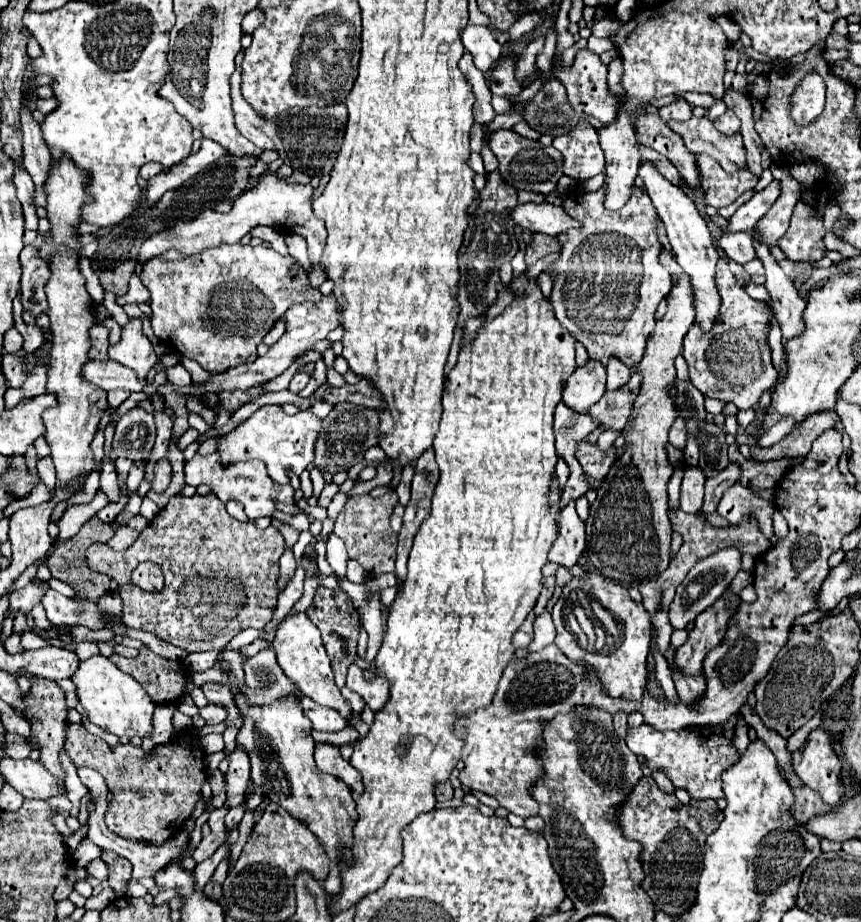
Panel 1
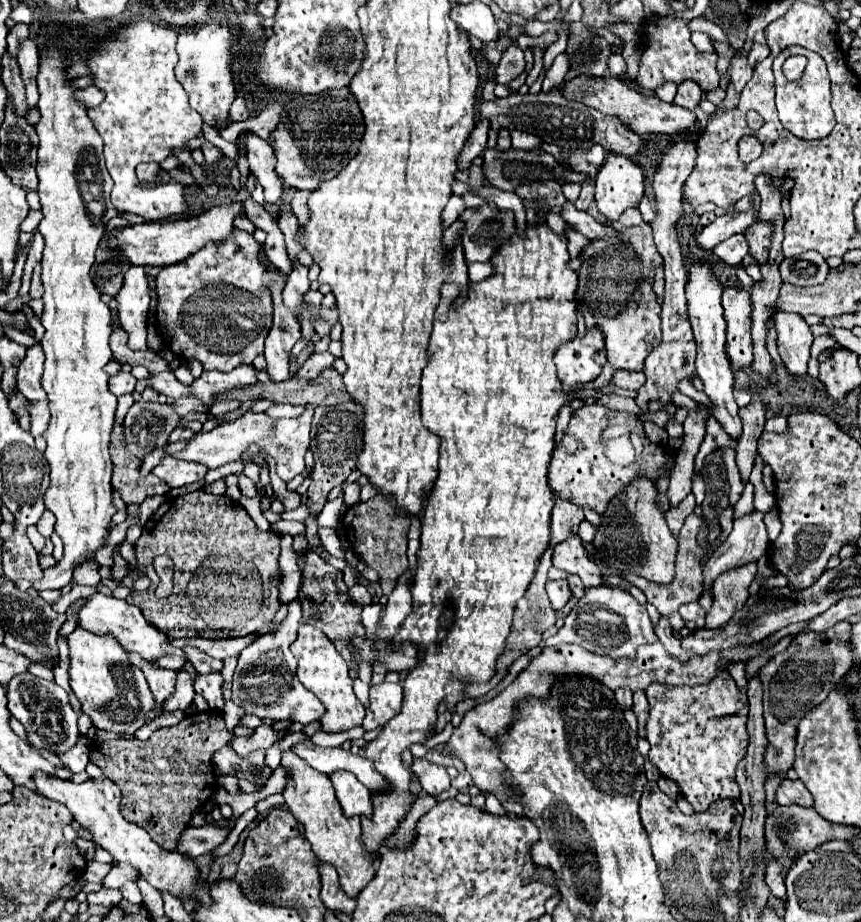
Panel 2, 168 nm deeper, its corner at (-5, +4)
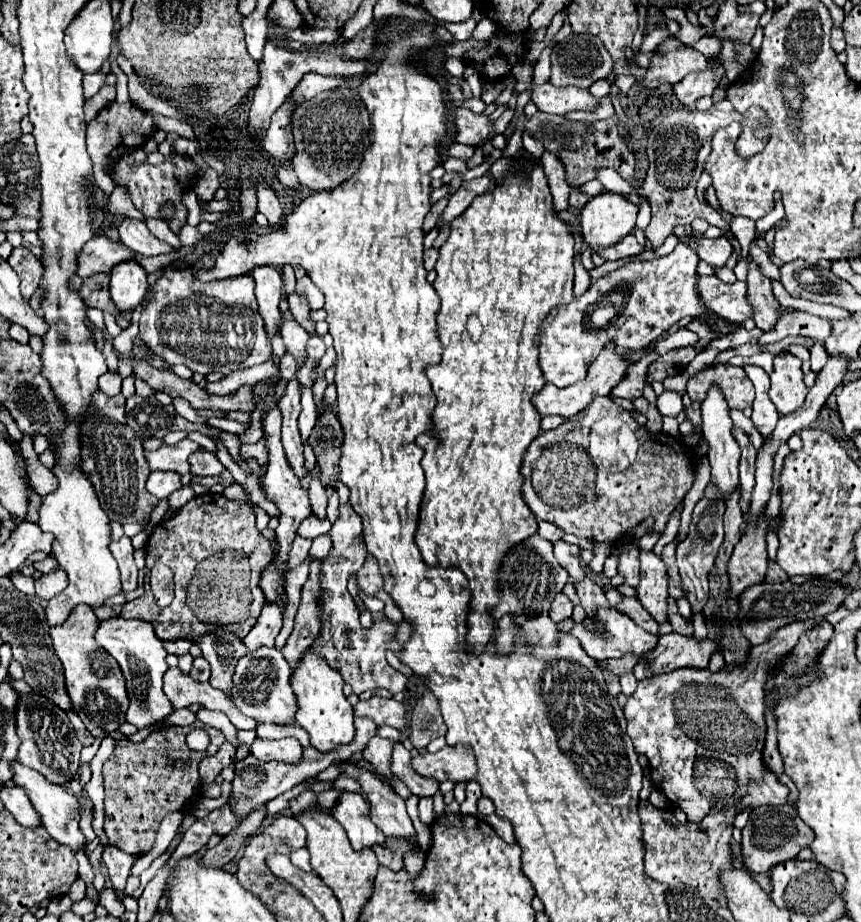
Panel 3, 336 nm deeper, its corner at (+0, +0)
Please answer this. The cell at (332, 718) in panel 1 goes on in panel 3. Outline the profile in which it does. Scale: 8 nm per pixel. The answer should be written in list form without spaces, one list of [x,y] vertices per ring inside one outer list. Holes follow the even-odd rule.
[[[259,647],[257,651],[247,653],[239,659],[233,675],[231,701],[243,715],[253,717],[259,723],[291,725],[299,711],[299,701],[291,689],[289,675],[291,667],[277,647]]]

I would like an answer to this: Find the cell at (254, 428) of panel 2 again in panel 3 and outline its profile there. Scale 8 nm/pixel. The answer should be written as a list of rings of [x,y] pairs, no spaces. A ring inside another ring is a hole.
[[[183,439],[177,445],[161,445],[157,451],[147,453],[147,461],[151,471],[177,471],[187,475],[191,471],[189,457],[201,449],[195,441]]]

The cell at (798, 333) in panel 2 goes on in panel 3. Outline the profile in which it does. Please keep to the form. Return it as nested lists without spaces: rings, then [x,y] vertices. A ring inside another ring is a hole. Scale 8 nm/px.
[[[789,351],[775,355],[769,397],[775,403],[779,415],[793,413],[797,407],[801,407],[807,391],[809,389],[803,383],[801,359],[791,355]]]

